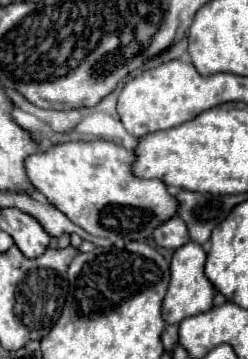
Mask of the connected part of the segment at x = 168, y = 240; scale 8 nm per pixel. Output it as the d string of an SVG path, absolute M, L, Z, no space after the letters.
M173 216L167 222L159 224L153 230L153 236L157 240L157 246L167 248L167 250L175 250L175 248L179 248L179 246L189 242L187 226L183 226L183 220L179 216Z

